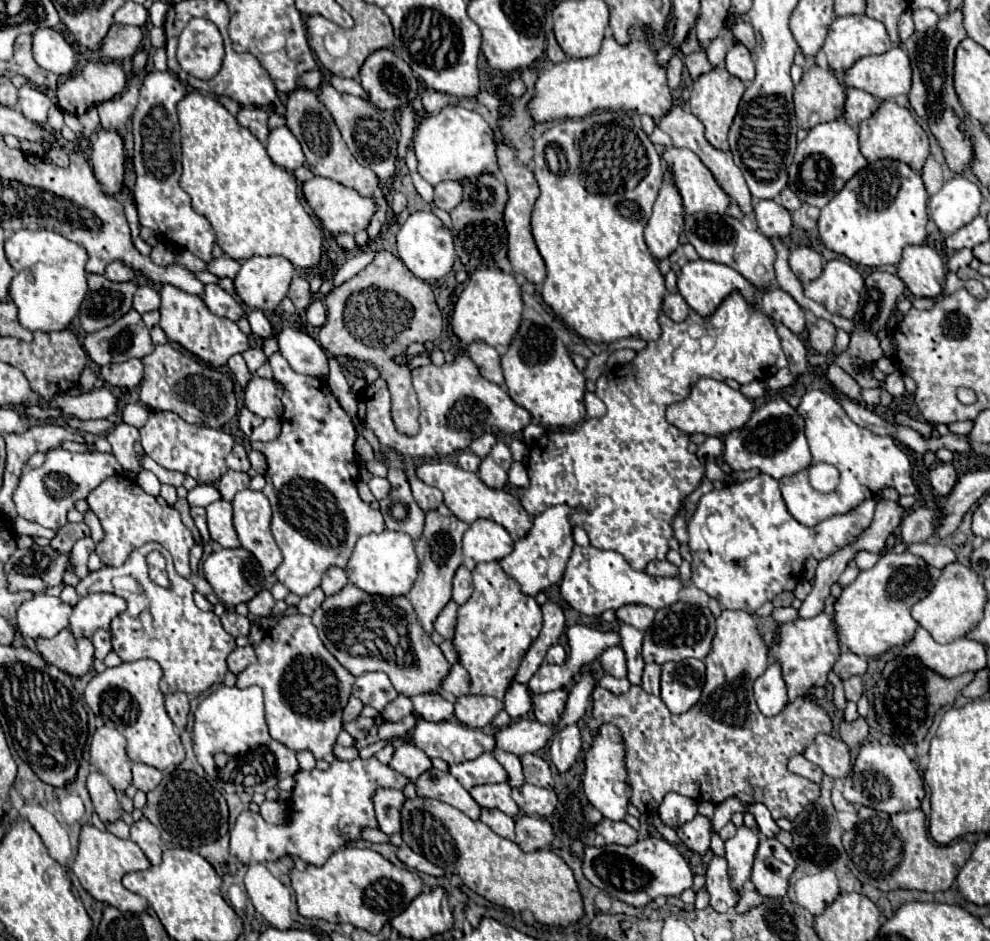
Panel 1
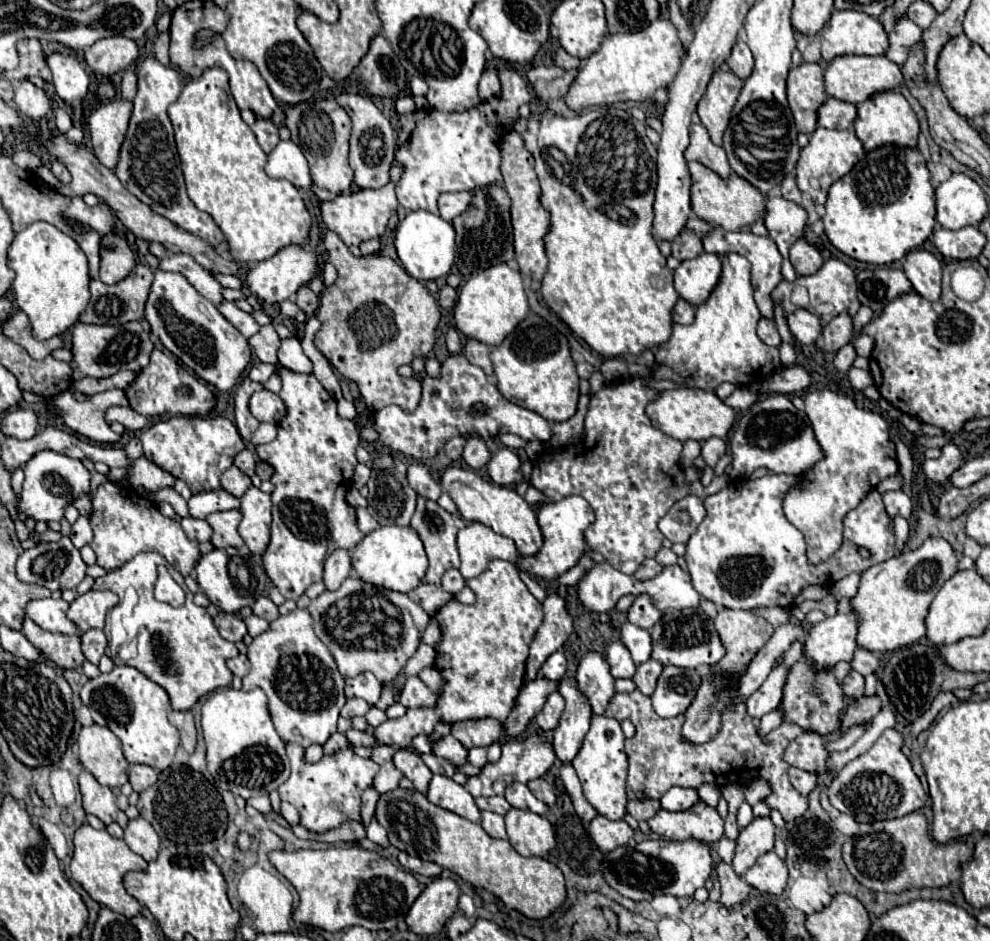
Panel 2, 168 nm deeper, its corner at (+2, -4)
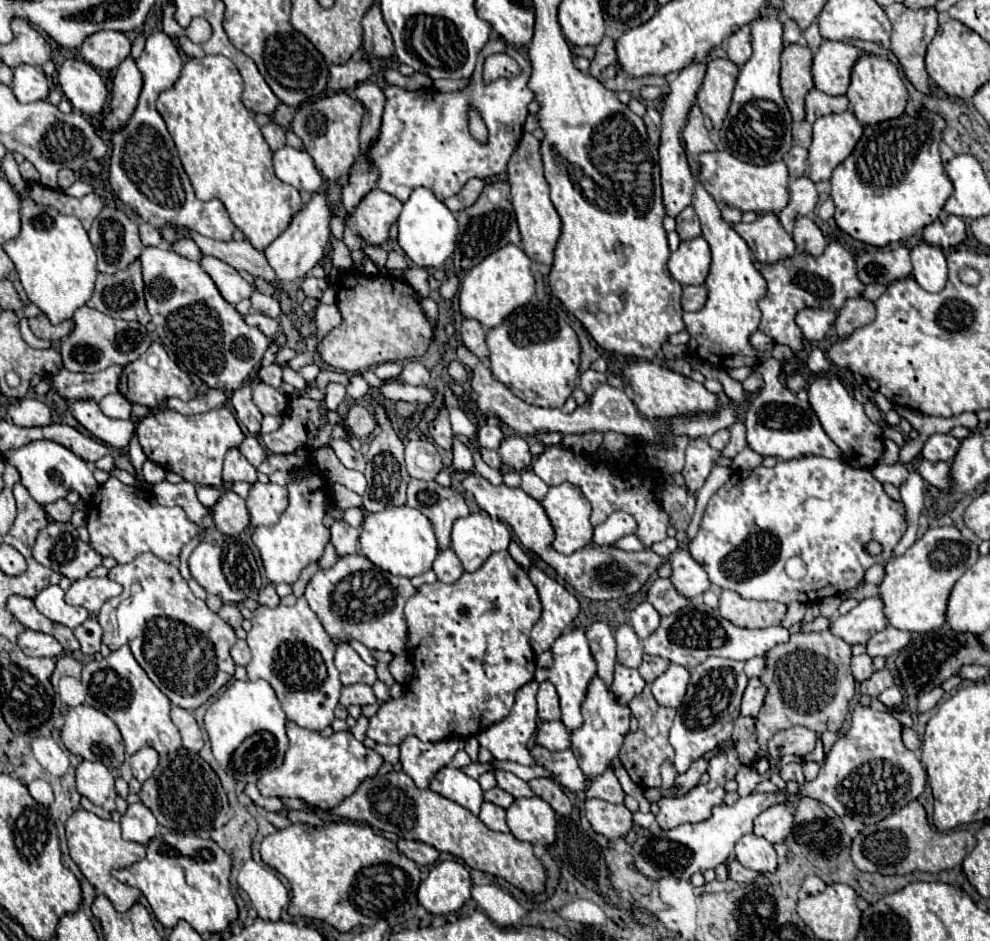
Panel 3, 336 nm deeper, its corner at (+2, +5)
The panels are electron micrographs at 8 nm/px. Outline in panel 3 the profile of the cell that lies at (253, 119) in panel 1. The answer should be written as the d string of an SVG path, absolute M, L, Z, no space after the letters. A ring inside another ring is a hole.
M276 123L264 125L262 133L264 133L264 139L266 139L266 143L270 145L272 151L278 151L286 145L286 135L284 135L284 129L280 125L276 125Z

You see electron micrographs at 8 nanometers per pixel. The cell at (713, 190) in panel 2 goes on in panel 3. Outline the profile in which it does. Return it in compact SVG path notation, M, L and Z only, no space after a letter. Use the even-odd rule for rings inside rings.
M712 151L698 155L698 161L702 163L702 185L714 199L722 199L722 203L738 207L742 211L762 211L762 213L780 213L788 205L788 185L790 175L784 161L768 163L768 165L750 165L744 161L738 161L726 151Z

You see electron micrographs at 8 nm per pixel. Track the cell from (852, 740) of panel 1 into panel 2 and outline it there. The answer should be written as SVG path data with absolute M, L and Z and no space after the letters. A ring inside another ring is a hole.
M860 696L858 700L854 700L846 714L842 716L842 724L840 724L840 730L846 732L850 730L852 726L858 726L858 724L864 724L864 722L870 722L878 712L880 712L880 698L872 696L872 698L866 698L866 696Z

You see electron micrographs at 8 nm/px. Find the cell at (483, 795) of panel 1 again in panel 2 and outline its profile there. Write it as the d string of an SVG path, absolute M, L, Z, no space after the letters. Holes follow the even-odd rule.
M480 796L480 798L476 798L476 804L480 810L490 810L490 812L496 812L502 816L512 808L504 796Z

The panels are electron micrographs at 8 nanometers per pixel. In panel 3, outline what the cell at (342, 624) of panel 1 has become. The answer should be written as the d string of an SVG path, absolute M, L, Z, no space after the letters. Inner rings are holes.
M352 553L338 559L338 563L330 569L318 571L308 587L306 599L316 613L318 621L326 629L326 633L336 641L356 639L364 643L368 649L390 651L394 655L406 653L406 619L404 619L404 603L414 595L414 587L406 577L394 577L374 563L370 563L364 555Z

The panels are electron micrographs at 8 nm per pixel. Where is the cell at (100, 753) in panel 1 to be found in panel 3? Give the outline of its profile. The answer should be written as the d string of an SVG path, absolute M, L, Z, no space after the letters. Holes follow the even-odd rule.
M90 705L68 707L66 721L60 729L60 739L70 753L80 755L86 761L102 761L112 771L124 761L124 743L122 743L122 735L118 731L118 727L114 725L114 721L110 717L106 717L102 711L98 711Z

